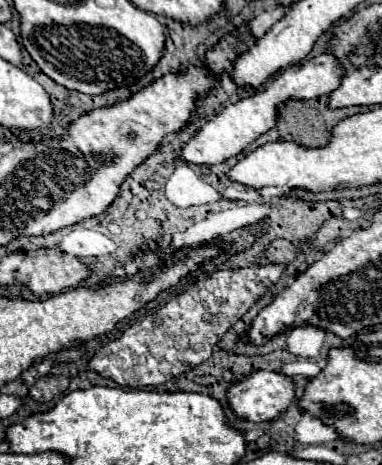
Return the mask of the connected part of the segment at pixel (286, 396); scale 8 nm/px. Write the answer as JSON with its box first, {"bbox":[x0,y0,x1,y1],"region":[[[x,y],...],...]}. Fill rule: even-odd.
{"bbox":[229,370,295,422],"region":[[[257,370],[251,376],[243,378],[241,382],[233,384],[229,394],[229,406],[231,410],[239,416],[239,418],[247,418],[251,422],[263,422],[263,420],[273,420],[277,416],[281,416],[289,404],[295,398],[295,382],[291,376],[279,374],[279,372],[271,372],[271,370]]]}

